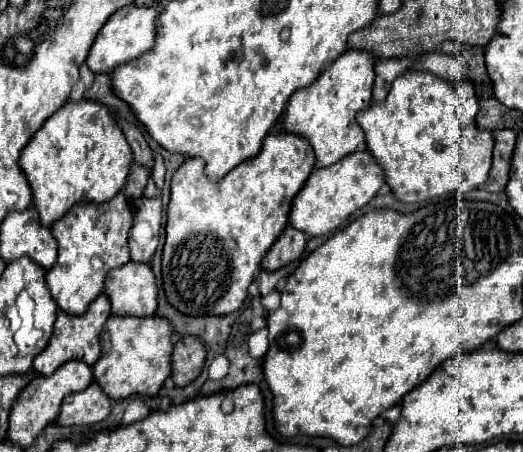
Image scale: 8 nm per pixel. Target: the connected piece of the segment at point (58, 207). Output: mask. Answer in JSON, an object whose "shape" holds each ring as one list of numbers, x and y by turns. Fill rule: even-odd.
{"shape":[[81,99,57,109,21,151,19,165,33,191,35,209,45,227,53,225,79,201,103,203,115,197,133,165,133,153,103,103]]}

